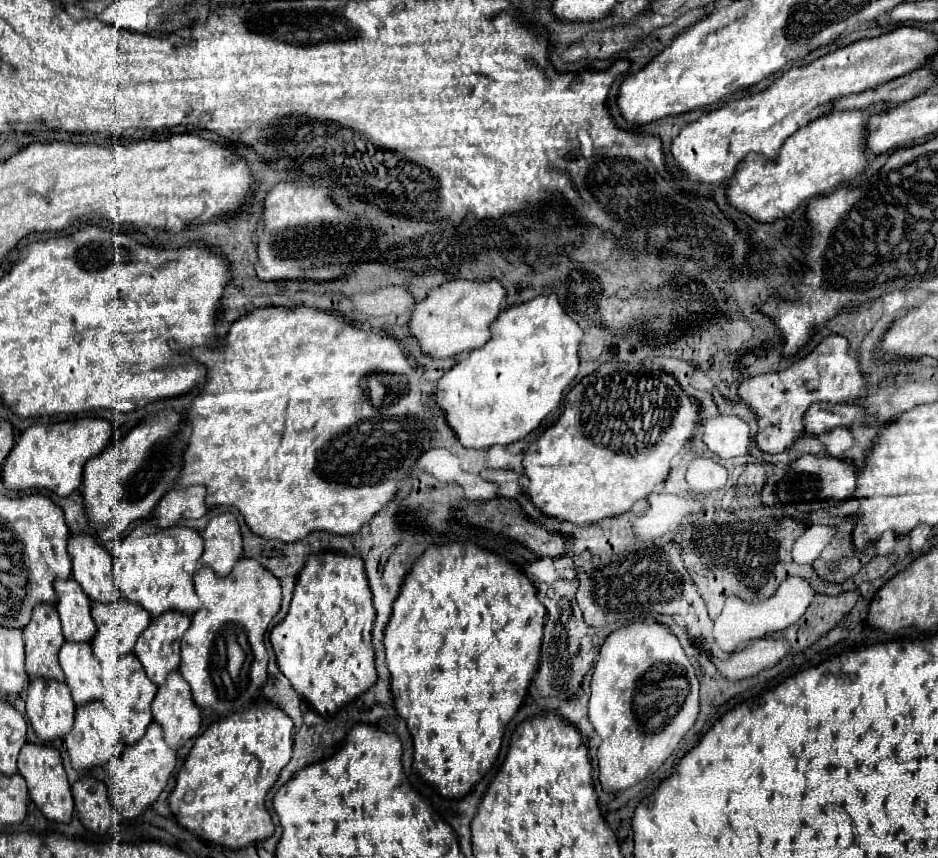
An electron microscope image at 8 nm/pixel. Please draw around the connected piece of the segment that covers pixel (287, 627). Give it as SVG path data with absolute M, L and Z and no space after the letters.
M322 552L310 556L298 576L290 610L286 618L270 632L270 642L282 674L290 680L294 690L314 706L320 716L336 714L344 704L352 702L376 684L378 676L374 668L374 646L370 638L372 626L374 606L364 562L358 556L346 556L338 552Z

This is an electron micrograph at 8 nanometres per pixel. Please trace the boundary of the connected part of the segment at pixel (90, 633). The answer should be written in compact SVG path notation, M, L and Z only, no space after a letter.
M74 578L54 582L58 594L56 610L62 620L62 632L68 642L90 642L96 636L96 624L90 616L90 602Z

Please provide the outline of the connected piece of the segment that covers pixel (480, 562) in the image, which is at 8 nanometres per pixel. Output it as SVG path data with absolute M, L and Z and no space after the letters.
M446 544L446 546L430 546L424 556L418 558L418 562L412 566L410 574L404 580L404 586L394 602L394 612L392 618L386 626L384 634L384 646L386 646L386 662L388 670L392 676L392 698L394 698L394 708L396 712L406 720L408 730L414 740L414 770L422 778L422 782L430 784L436 788L436 792L448 800L458 800L464 798L480 780L482 776L492 768L494 760L498 758L500 746L502 746L502 736L512 720L512 716L518 712L518 708L524 702L524 696L528 692L530 682L536 676L538 670L538 658L540 658L540 644L542 644L542 630L544 630L544 620L546 620L546 608L540 604L536 596L534 584L528 580L528 576L506 562L504 558L478 548L476 544Z

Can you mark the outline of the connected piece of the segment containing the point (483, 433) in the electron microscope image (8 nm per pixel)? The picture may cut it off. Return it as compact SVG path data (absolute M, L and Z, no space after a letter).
M556 294L534 298L526 304L510 306L492 322L490 340L476 350L470 350L438 380L434 394L436 406L442 410L448 428L456 434L464 448L486 450L496 444L510 444L528 436L562 400L564 388L578 374L578 346L582 328L564 312Z

